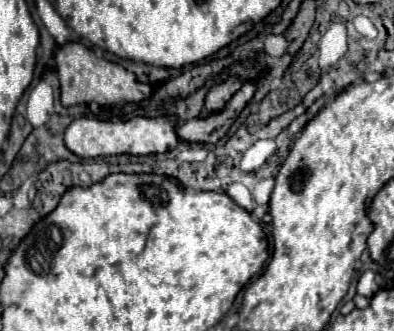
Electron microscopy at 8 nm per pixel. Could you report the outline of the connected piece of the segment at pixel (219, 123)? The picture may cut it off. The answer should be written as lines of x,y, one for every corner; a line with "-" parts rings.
245,82
241,86
241,90
237,94
233,94
233,98
229,100
225,112
205,114
205,118
187,120
185,124
179,126
177,136
181,140
185,140
185,142
215,144
219,138
223,138
227,134
227,130
237,120
237,116
245,108
245,104
253,98
253,92
255,92
255,84
253,82

